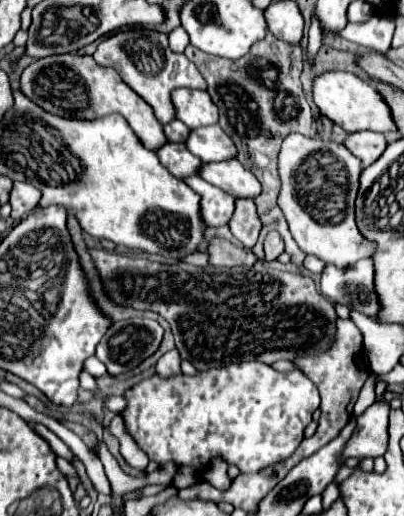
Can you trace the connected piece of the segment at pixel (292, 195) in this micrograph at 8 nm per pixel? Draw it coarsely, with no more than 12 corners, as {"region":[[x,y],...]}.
{"region":[[289,134],[277,198],[305,254],[373,256],[355,224],[363,166],[343,144]]}

